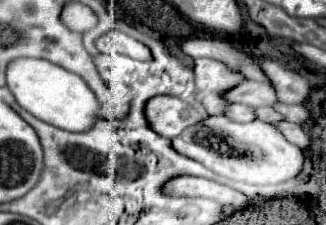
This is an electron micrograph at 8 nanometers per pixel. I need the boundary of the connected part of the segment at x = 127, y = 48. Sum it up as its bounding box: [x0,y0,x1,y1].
[97,30,151,60]

